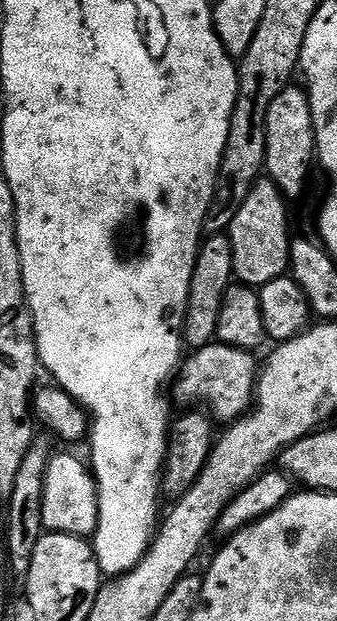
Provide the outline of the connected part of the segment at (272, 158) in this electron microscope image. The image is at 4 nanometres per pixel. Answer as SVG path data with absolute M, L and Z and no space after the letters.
M287 87L272 99L266 116L266 164L264 173L287 199L298 197L306 189L310 177L310 161L315 160L314 116L310 106L310 94L305 88Z

